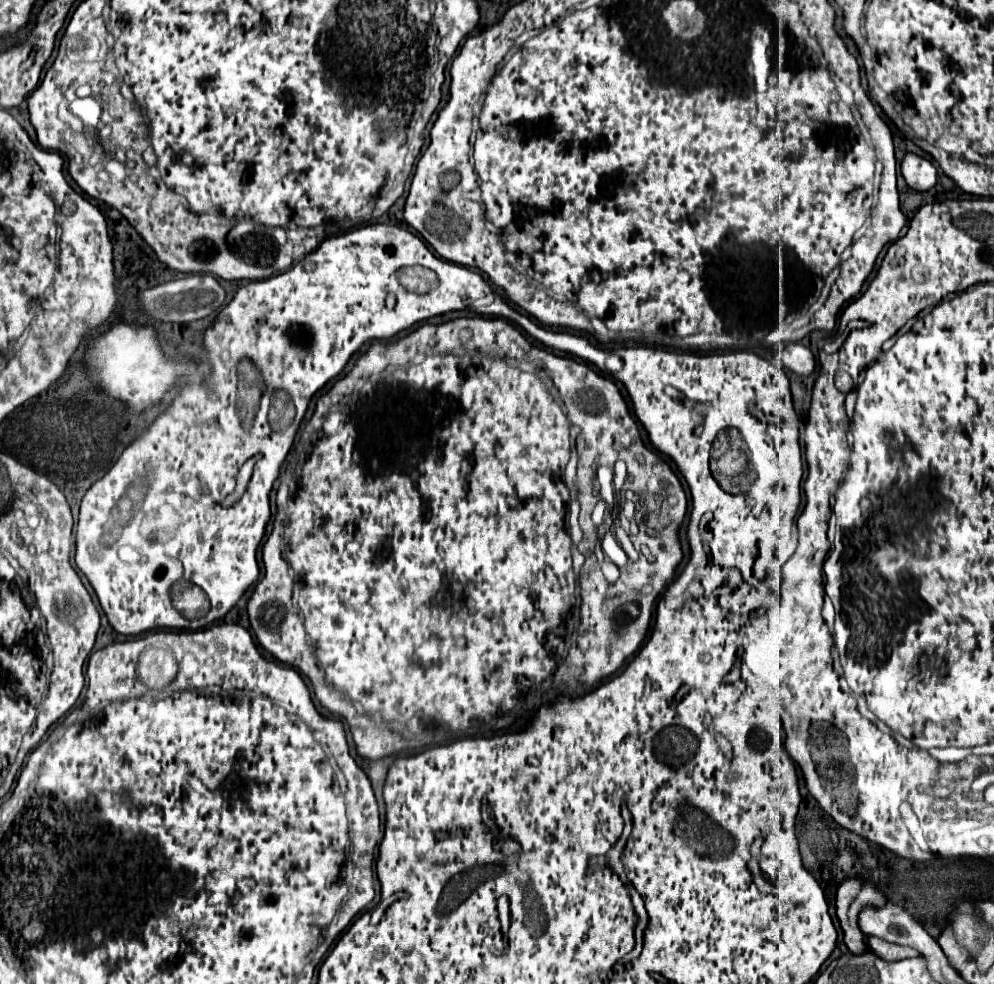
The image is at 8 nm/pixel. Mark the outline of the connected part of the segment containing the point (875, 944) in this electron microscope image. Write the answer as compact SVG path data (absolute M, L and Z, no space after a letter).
M874 936L868 938L868 944L870 944L870 950L874 950L876 956L884 958L884 960L904 960L904 958L914 958L918 956L918 952L914 952L912 948L906 948L906 946L896 946L896 944L890 944L886 940L878 940Z

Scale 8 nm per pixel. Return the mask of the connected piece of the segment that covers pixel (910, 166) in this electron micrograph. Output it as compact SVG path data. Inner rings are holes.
M906 154L902 160L902 176L906 184L916 192L926 192L936 186L936 168L922 156Z

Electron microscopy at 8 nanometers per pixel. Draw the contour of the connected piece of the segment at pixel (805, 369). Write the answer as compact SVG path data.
M788 344L786 350L782 352L782 362L788 370L792 370L800 376L808 376L816 370L814 354L802 344Z

